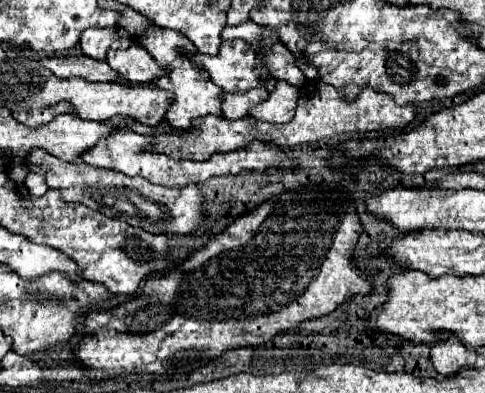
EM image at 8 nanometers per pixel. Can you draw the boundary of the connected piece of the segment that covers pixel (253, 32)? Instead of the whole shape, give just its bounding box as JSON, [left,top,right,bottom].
[222,21,262,45]

